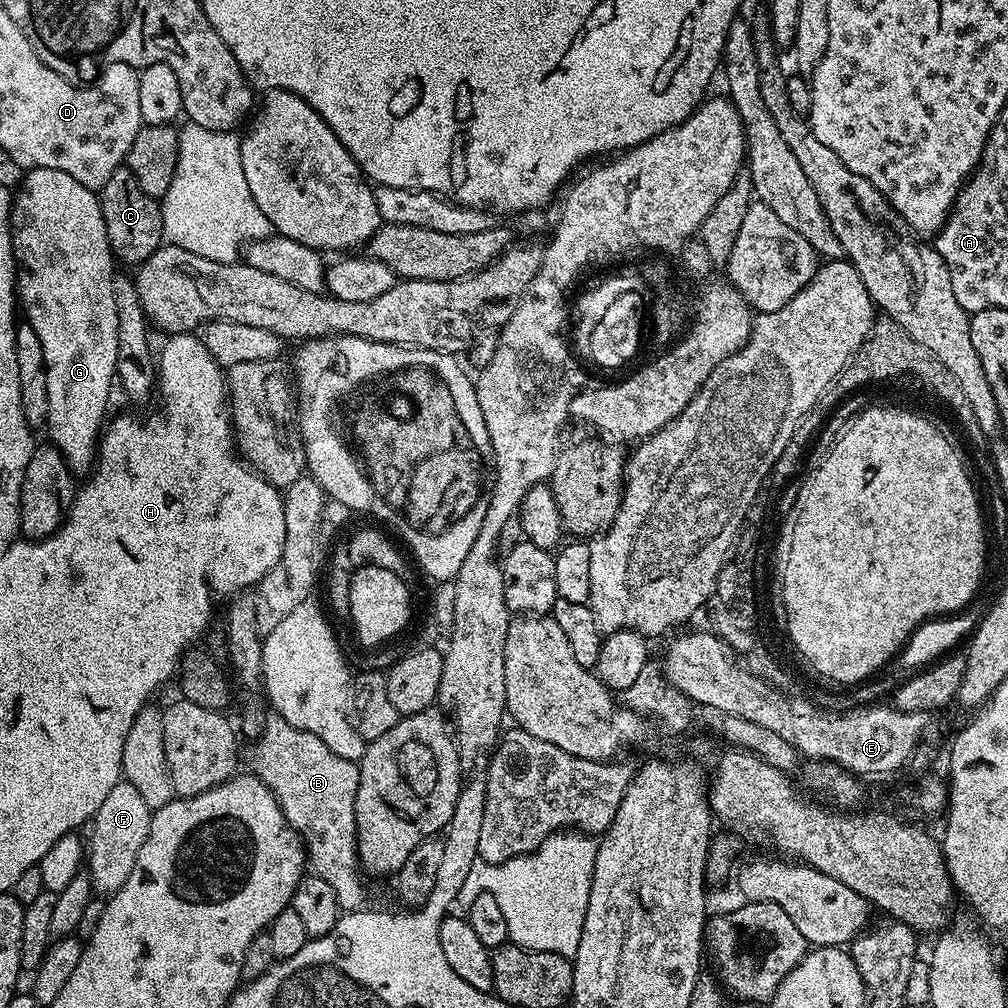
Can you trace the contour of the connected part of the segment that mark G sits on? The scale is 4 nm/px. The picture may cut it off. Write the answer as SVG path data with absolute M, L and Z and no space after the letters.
M34 168L20 184L10 209L12 250L18 265L18 304L26 322L42 342L46 366L46 398L50 401L46 431L64 455L68 471L91 473L98 441L109 415L110 386L118 358L118 310L114 310L114 257L102 218L99 195L62 170Z

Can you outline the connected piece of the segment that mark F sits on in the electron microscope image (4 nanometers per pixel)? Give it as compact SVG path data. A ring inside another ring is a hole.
M118 783L114 790L110 790L110 794L106 794L102 806L98 806L90 821L92 841L89 839L86 844L86 871L97 893L114 893L122 886L122 882L126 882L126 878L130 878L130 870L134 870L134 858L138 850L142 850L142 842L146 842L152 814L147 795L139 792L133 784Z

